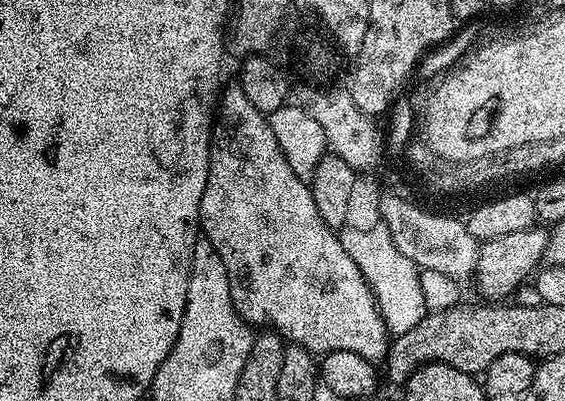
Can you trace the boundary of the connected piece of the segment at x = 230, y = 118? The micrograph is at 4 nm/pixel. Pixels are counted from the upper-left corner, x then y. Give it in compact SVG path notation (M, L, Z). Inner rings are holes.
M233 86L233 88L226 87L224 91L220 93L219 103L215 109L215 119L213 127L209 133L209 173L207 174L207 186L203 190L203 198L201 199L201 205L199 206L199 214L201 215L201 222L199 225L200 231L203 233L204 239L208 240L209 245L215 250L215 254L219 254L219 258L223 258L223 266L227 270L227 282L229 283L229 289L231 290L231 302L235 306L235 310L245 320L246 324L250 326L256 326L256 324L265 324L261 326L268 326L272 331L276 332L278 336L284 338L286 341L299 344L305 348L308 352L314 354L324 354L326 352L334 352L335 350L351 350L351 354L359 354L359 358L367 358L374 362L384 361L385 355L388 354L388 348L391 341L391 333L385 320L381 316L380 310L377 308L376 298L373 296L372 290L369 288L369 284L365 281L364 274L359 270L359 266L351 260L351 256L344 250L344 246L341 245L340 235L334 229L327 226L327 222L323 222L323 218L319 218L319 210L315 206L315 198L313 197L312 187L306 181L299 178L299 174L295 174L295 170L291 170L291 162L287 162L287 158L281 152L279 142L275 138L275 134L271 130L269 125L268 115L259 110L255 110L255 105L249 101L247 94L239 86Z

